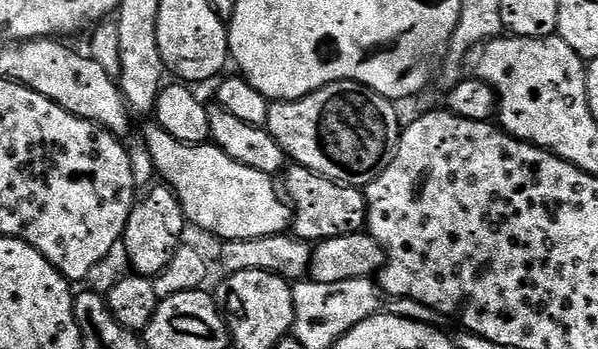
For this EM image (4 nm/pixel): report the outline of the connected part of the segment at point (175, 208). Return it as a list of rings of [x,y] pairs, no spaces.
[[[154,185],[136,200],[125,226],[123,248],[134,272],[144,277],[156,277],[171,265],[176,251],[182,247],[187,220],[179,197],[167,185]]]

